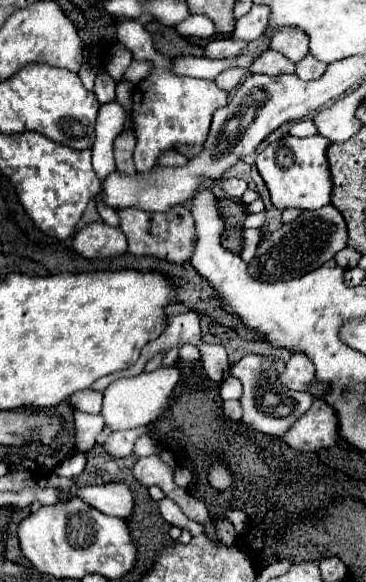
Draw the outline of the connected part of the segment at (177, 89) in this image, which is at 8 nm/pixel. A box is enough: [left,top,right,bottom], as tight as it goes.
[118,20,228,172]

